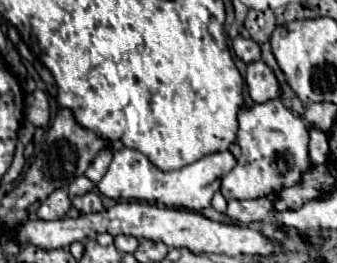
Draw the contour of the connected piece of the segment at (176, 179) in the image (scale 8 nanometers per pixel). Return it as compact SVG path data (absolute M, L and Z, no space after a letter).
M123 148L123 150L113 154L113 160L107 168L107 174L97 184L97 188L101 190L101 194L105 194L113 200L119 200L119 198L131 200L133 198L133 200L143 200L143 202L157 204L157 206L203 210L207 206L211 206L213 194L219 192L223 176L229 174L233 170L233 166L235 166L235 158L227 150L227 152L215 152L215 154L203 156L201 160L187 164L179 170L161 172L141 152L131 150L131 148Z

